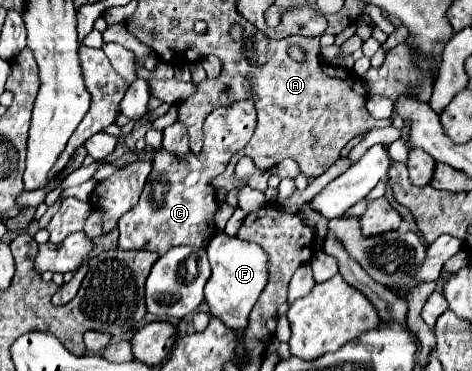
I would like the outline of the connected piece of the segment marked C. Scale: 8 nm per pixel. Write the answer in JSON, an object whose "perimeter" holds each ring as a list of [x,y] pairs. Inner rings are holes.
{"perimeter":[[[235,101],[227,107],[213,109],[207,117],[205,145],[199,155],[189,153],[175,157],[163,147],[157,149],[139,203],[119,219],[119,249],[149,249],[163,255],[175,245],[207,247],[211,241],[213,215],[219,207],[211,181],[219,175],[217,167],[225,169],[229,159],[249,143],[255,123],[257,113],[253,101]]]}

